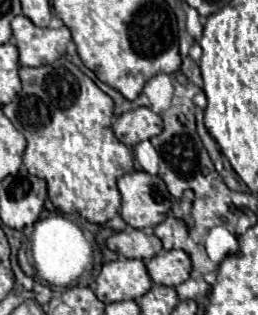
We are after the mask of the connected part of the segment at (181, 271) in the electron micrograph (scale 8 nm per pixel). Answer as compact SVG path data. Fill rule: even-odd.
M162 251L146 261L146 269L156 285L176 287L190 277L192 261L184 251Z

